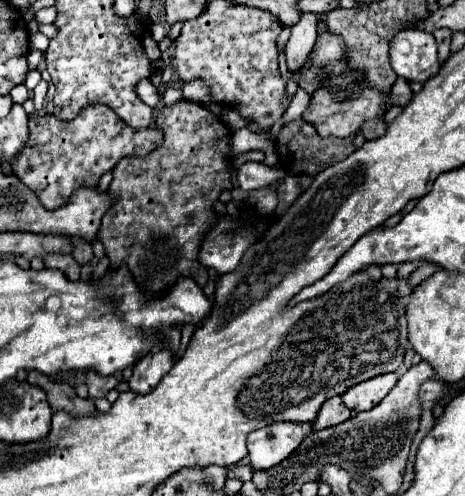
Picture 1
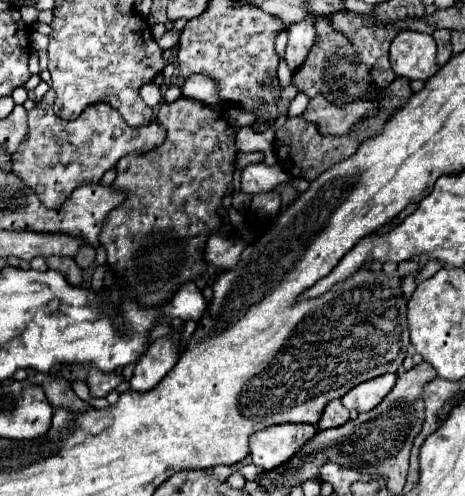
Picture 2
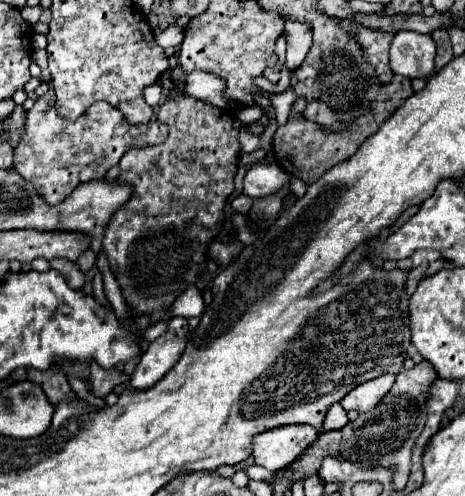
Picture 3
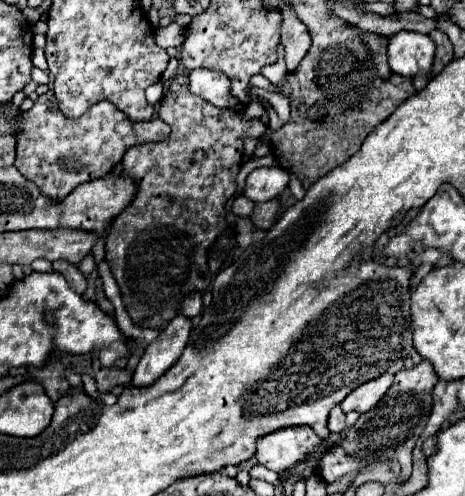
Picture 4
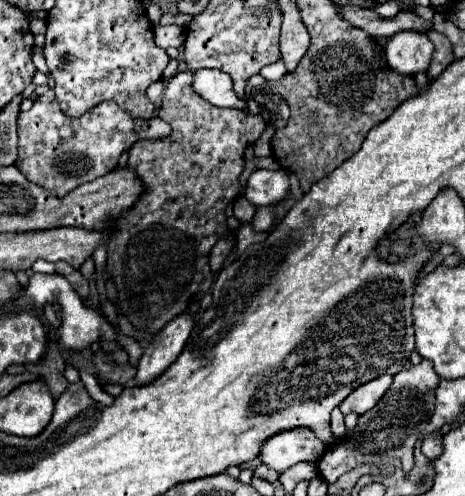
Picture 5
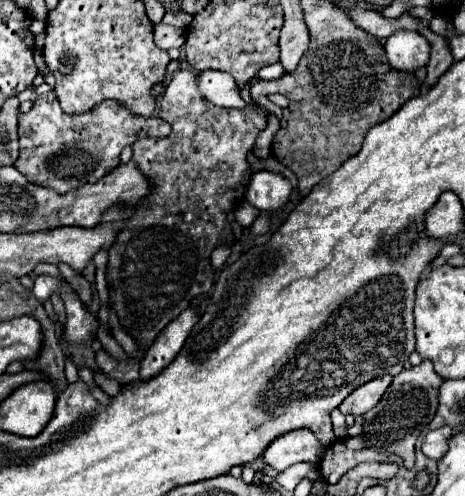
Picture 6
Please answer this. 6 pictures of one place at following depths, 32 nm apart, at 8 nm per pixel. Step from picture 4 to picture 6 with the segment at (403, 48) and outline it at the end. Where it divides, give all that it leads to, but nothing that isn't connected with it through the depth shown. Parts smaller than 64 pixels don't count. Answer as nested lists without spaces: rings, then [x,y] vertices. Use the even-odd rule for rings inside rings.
[[[398,30],[384,42],[384,50],[392,68],[402,72],[416,72],[424,68],[430,58],[430,44],[428,40],[410,30]]]

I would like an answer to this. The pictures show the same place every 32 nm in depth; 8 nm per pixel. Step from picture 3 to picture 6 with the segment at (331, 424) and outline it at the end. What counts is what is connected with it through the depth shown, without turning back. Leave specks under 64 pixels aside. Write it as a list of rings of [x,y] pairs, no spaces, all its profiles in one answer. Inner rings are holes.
[[[336,408],[334,412],[332,412],[332,426],[334,426],[334,434],[338,436],[338,438],[342,438],[342,436],[346,436],[346,422],[344,422],[344,416],[342,416],[342,412]]]

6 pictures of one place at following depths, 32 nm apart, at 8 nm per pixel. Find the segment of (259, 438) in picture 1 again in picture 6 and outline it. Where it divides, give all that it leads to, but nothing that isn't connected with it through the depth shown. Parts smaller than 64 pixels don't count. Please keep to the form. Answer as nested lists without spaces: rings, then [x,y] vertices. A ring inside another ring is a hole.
[[[292,430],[280,438],[276,438],[262,454],[262,460],[276,468],[278,472],[286,470],[298,462],[320,462],[326,452],[316,436],[310,430]]]

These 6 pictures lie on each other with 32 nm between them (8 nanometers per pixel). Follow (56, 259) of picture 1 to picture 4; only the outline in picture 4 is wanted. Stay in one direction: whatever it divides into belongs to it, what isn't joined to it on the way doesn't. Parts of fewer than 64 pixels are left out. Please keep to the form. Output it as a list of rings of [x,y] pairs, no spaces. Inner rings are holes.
[[[58,260],[58,262],[54,262],[54,270],[60,272],[68,280],[68,284],[70,284],[70,288],[74,292],[78,292],[78,294],[86,292],[86,278],[84,278],[84,274],[76,266],[72,266],[70,262]]]

